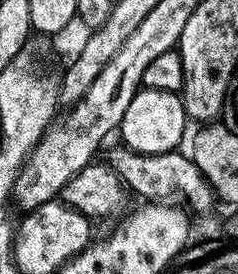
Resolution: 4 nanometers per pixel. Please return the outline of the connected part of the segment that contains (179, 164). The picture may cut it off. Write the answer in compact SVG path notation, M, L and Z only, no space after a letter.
M121 144L108 158L108 164L123 180L127 191L136 193L150 204L184 204L187 202L198 216L209 215L214 209L216 195L208 180L200 172L193 157L182 155L182 152L173 154L138 154Z

